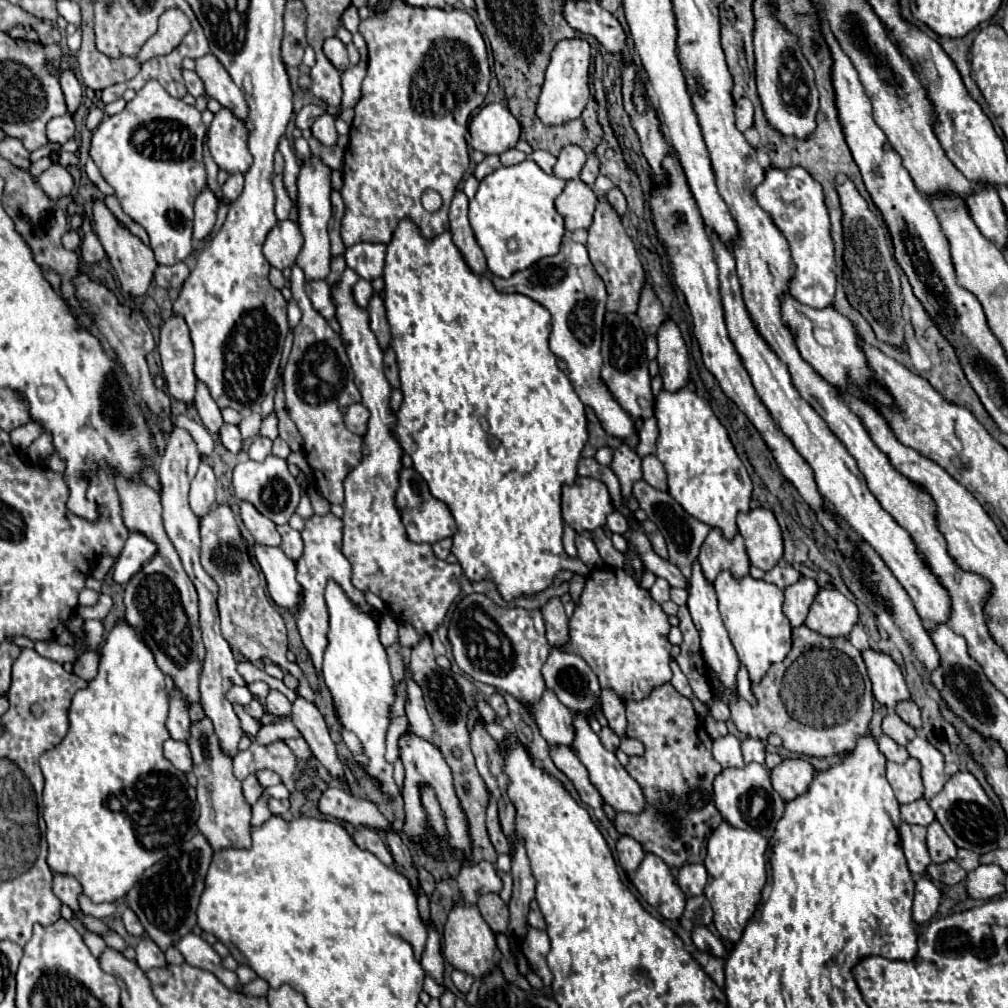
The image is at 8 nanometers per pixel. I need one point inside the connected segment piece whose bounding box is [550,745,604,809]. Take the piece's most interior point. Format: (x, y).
(564, 758)

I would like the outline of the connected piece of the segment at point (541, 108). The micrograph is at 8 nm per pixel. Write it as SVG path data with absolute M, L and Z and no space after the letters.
M562 39L556 43L552 51L550 65L546 69L546 81L538 99L536 113L540 115L542 123L560 125L580 117L586 101L590 97L588 89L588 67L590 67L590 45L584 39Z

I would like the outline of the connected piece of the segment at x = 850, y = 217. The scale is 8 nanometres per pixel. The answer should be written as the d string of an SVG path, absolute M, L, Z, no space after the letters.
M844 179L838 185L838 195L844 211L844 263L848 267L848 281L844 283L844 291L852 307L856 307L866 321L872 325L876 337L894 347L904 345L906 337L906 319L902 317L902 295L900 295L900 279L896 271L896 261L892 255L892 247L886 245L884 231L876 215L868 209L868 203L860 197L854 183Z

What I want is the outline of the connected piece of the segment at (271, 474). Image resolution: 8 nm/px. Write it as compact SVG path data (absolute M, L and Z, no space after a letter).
M268 455L262 463L256 463L256 461L250 461L250 459L238 463L234 467L232 487L234 487L234 493L240 501L252 503L264 517L272 519L276 525L290 521L292 513L298 507L300 495L302 495L298 481L290 475L290 471L286 467L286 461L280 459L280 457L274 457L274 455Z

